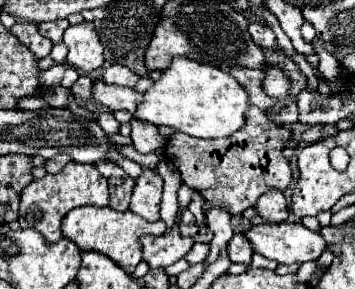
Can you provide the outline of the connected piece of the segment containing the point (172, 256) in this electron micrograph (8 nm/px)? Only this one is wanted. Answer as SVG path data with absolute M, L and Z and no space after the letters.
M179 222L163 236L153 236L153 238L141 238L141 252L143 260L151 268L167 268L173 262L185 258L185 254L193 246L193 238L181 236L179 232Z

